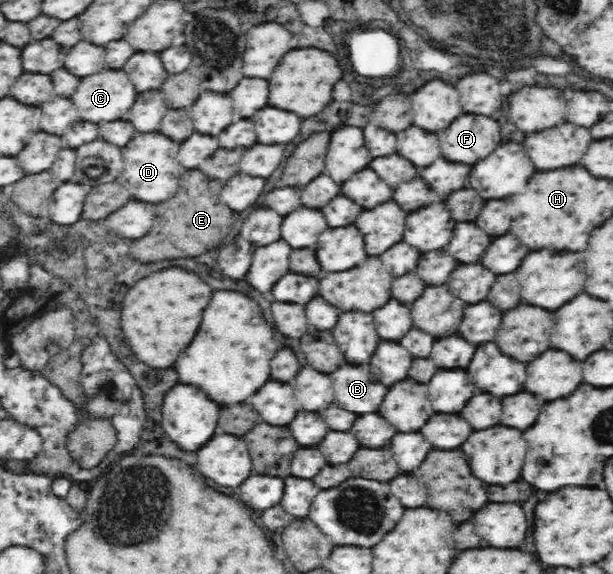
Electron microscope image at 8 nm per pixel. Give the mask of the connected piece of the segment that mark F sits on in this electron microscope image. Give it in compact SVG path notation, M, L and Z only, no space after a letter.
M464 114L456 118L442 134L438 132L442 156L452 162L474 164L492 154L500 144L500 126L488 116Z

